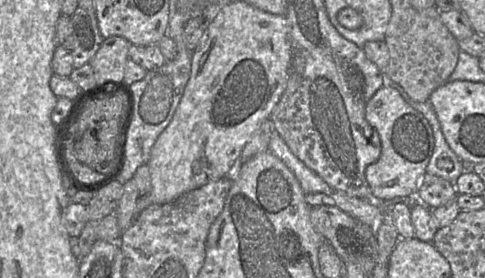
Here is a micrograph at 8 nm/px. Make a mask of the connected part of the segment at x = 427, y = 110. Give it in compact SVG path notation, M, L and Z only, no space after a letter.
M386 80L387 84L397 89L403 99L411 107L422 113L431 125L434 136L434 150L426 167L426 173L441 177L455 185L457 179L465 173L465 168L462 165L463 160L448 145L432 105L429 101L414 101L399 84Z

